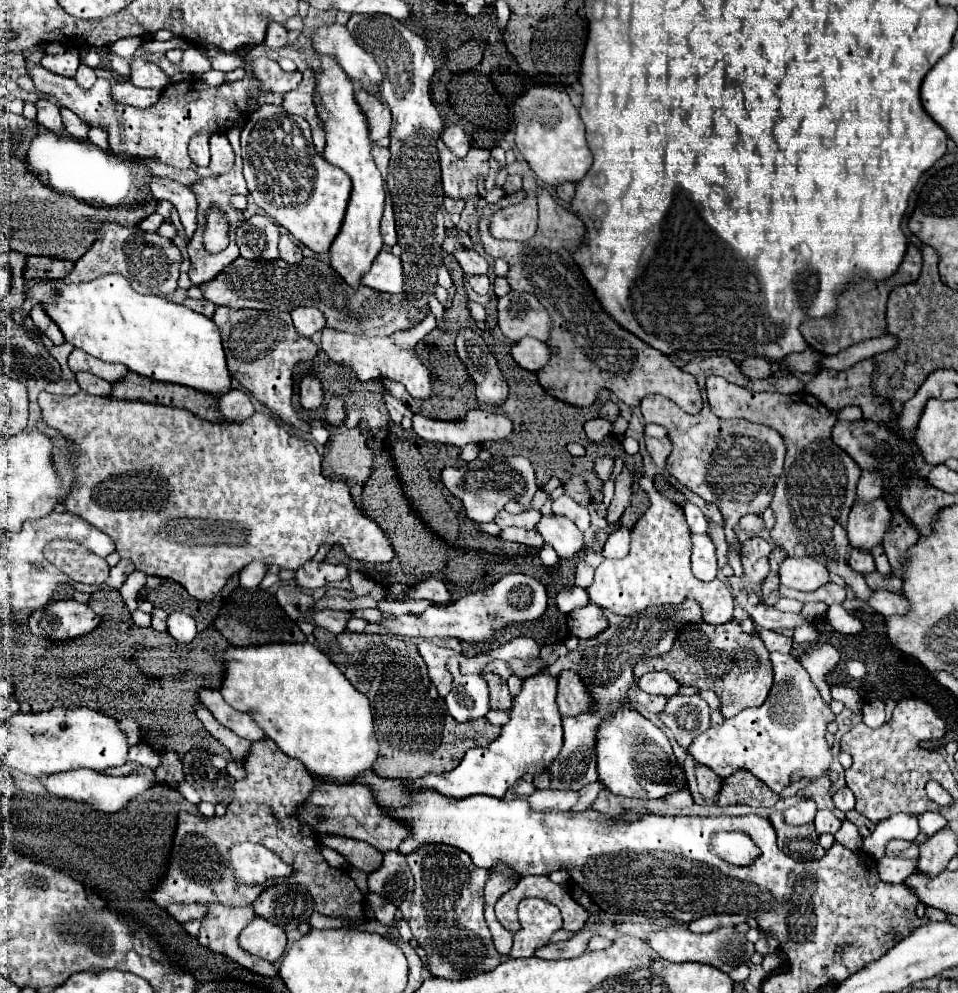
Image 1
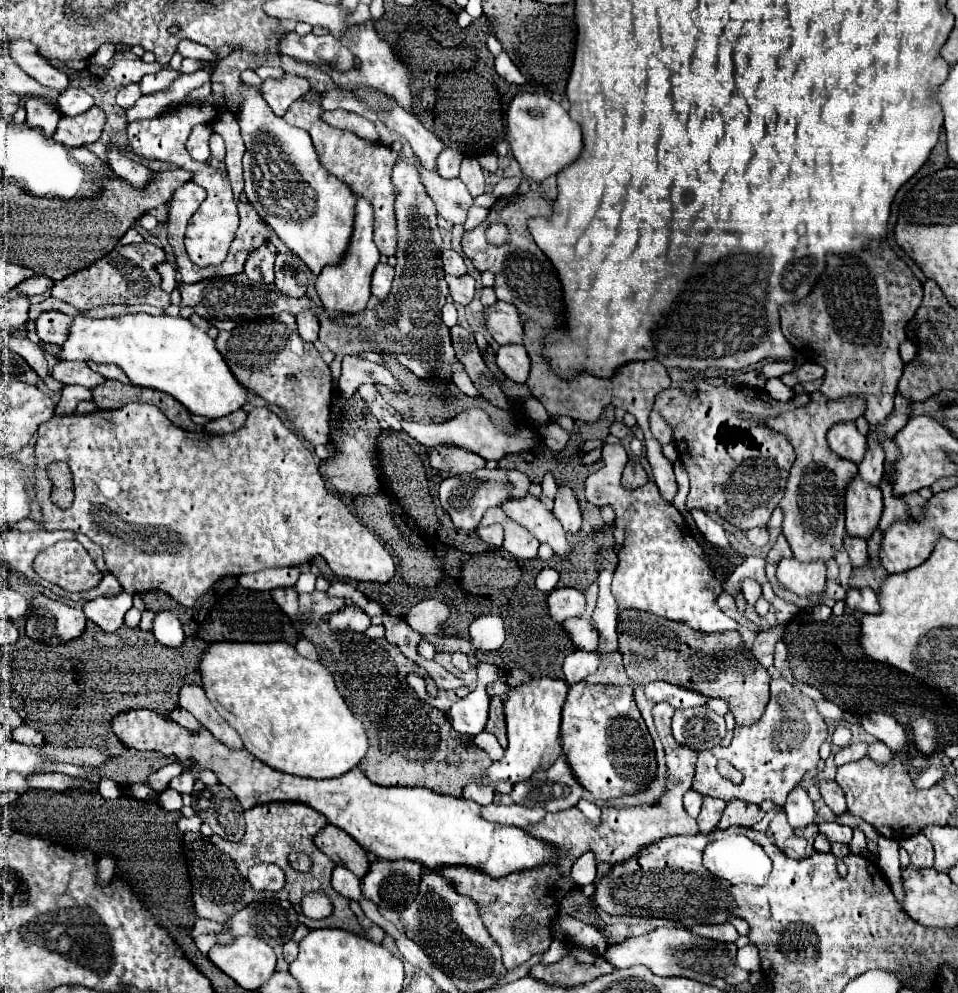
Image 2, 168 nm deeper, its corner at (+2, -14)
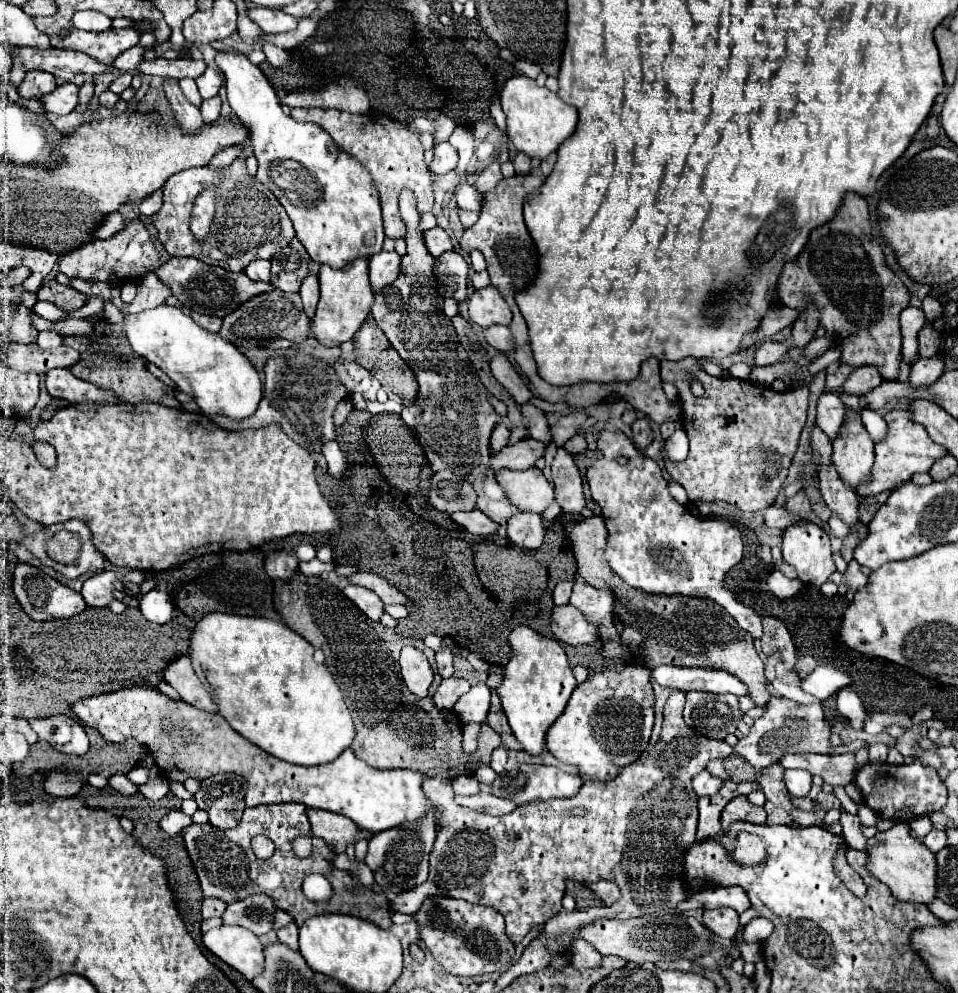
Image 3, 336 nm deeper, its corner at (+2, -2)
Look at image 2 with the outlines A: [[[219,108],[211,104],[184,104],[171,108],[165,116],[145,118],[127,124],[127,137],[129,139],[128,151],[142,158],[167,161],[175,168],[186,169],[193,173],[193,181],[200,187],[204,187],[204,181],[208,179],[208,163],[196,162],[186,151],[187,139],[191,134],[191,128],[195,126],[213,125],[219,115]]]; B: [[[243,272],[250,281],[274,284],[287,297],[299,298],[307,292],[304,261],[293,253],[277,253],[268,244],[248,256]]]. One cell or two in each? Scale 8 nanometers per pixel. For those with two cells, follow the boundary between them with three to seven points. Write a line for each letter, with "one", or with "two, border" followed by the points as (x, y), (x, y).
A: one
B: two, border (275, 252), (272, 266), (274, 274), (273, 283)

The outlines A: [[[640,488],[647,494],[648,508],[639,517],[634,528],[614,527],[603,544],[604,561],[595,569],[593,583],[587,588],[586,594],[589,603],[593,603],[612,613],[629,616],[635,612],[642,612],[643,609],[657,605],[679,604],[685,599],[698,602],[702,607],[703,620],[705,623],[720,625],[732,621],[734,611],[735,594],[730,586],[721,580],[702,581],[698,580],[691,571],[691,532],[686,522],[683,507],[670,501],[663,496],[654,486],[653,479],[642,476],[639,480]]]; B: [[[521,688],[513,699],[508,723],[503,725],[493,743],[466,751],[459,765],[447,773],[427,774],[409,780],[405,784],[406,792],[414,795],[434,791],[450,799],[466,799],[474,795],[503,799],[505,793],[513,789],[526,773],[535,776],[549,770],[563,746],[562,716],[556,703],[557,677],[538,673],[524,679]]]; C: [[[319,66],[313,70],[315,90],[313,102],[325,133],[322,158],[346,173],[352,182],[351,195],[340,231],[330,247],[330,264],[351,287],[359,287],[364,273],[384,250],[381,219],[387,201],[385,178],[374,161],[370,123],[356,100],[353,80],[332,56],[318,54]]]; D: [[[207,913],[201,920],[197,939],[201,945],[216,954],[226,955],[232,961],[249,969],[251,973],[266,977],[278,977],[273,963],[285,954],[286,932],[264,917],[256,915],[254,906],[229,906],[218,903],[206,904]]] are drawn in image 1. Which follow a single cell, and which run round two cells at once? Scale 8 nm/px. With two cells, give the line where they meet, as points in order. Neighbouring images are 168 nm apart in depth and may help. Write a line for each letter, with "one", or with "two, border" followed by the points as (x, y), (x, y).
A: two, border (631, 530), (630, 543), (626, 554), (623, 557), (605, 558)
B: one
C: one
D: two, border (256, 915), (241, 930), (238, 941), (247, 952), (272, 963)

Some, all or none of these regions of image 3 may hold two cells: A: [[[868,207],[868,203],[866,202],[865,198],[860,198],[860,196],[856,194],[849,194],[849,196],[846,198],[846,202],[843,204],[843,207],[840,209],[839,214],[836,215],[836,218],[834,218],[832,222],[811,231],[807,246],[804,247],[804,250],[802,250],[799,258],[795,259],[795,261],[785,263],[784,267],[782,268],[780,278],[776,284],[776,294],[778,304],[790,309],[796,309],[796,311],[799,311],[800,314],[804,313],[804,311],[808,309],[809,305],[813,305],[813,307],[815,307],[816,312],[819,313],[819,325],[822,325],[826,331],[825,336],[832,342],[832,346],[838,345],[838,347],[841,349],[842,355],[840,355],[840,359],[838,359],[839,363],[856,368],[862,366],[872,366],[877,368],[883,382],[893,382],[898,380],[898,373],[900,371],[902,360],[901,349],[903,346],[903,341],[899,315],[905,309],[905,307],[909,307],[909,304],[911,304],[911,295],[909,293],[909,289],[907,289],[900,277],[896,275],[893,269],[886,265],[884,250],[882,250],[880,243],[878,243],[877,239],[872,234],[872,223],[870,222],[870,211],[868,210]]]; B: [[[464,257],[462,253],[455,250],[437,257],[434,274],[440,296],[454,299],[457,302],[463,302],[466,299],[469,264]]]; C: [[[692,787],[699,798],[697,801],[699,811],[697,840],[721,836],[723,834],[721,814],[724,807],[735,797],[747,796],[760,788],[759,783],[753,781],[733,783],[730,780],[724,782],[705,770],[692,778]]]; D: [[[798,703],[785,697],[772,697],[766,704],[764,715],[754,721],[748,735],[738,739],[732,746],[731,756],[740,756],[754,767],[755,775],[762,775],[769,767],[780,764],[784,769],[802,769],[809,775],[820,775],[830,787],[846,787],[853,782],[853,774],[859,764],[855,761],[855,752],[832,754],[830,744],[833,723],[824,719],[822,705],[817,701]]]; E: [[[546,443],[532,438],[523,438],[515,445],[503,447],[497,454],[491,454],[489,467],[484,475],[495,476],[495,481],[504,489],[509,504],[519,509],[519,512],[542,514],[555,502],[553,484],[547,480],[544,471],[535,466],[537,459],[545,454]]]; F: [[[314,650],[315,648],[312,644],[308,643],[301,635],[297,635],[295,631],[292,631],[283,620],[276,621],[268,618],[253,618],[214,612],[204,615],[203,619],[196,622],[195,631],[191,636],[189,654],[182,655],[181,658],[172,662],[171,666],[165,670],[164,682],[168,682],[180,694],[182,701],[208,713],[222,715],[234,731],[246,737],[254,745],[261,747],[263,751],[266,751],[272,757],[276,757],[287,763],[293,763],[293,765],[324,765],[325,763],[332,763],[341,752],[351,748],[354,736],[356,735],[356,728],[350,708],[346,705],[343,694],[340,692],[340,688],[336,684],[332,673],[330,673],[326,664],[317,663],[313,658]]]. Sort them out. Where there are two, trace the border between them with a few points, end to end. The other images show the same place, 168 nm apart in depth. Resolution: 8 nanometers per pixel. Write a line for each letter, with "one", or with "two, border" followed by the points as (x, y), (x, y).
A: one
B: one
C: two, border (724, 782), (713, 794), (699, 798)
D: two, border (831, 753), (823, 754), (807, 751), (787, 753), (779, 760), (780, 763)
E: two, border (533, 466), (520, 470), (502, 469), (495, 475)
F: two, border (189, 654), (195, 675), (212, 697), (218, 707), (219, 714)

